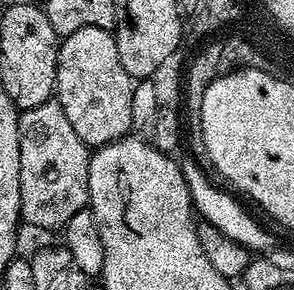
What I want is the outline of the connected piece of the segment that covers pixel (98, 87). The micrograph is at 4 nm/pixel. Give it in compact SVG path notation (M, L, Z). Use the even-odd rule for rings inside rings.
M82 27L82 31L63 38L59 46L54 97L62 111L66 111L66 119L70 119L70 127L74 127L78 139L86 146L99 147L129 136L134 79L122 67L115 32L102 27Z

